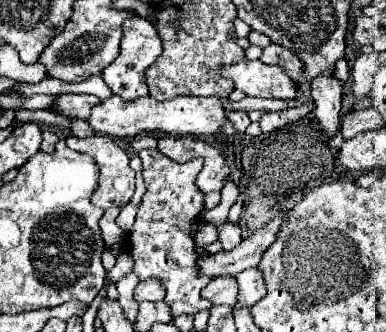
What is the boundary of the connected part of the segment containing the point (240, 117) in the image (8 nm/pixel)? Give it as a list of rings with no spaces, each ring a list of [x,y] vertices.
[[[231,111],[227,115],[227,119],[233,123],[233,127],[237,129],[237,133],[245,133],[245,129],[249,127],[249,113],[247,111]]]

